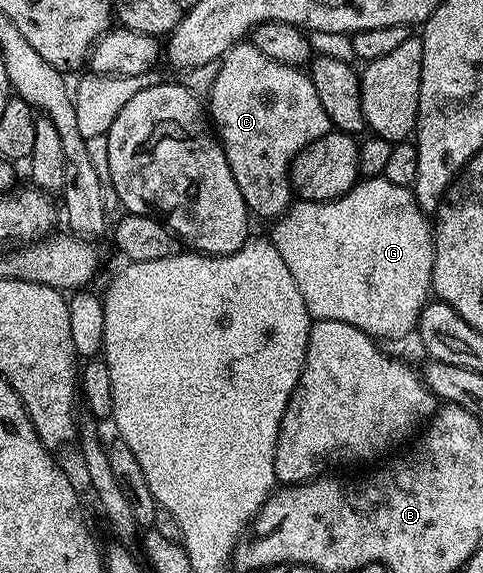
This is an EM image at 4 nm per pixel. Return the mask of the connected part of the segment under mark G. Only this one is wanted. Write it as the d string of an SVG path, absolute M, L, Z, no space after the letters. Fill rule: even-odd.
M384 176L365 178L352 186L342 198L330 202L294 201L289 209L272 223L273 247L283 256L287 268L291 268L291 276L295 276L295 284L299 284L299 293L303 296L303 304L307 304L310 319L339 320L343 324L351 324L375 340L405 340L409 335L405 330L381 330L381 318L377 318L377 310L381 306L369 306L369 302L377 302L377 290L381 286L397 286L401 290L401 282L421 282L417 290L421 290L421 298L430 301L433 285L433 232L431 222L422 211L417 209L417 201L412 189L407 186L391 184ZM333 234L337 234L337 254L333 254ZM341 278L353 278L353 286L345 282L341 286Z

